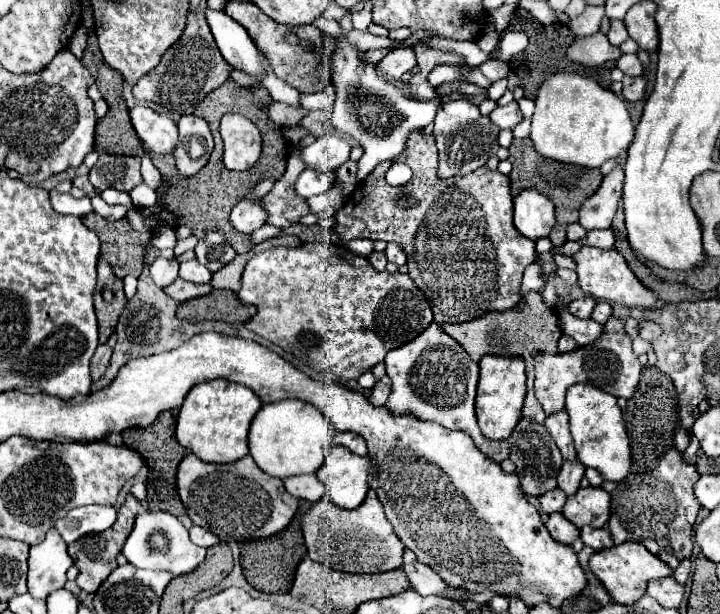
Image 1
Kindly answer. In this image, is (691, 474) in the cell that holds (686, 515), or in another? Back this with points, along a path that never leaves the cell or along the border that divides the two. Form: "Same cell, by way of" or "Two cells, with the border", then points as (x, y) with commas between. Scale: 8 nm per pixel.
Same cell, by way of (693, 508), (677, 486)

